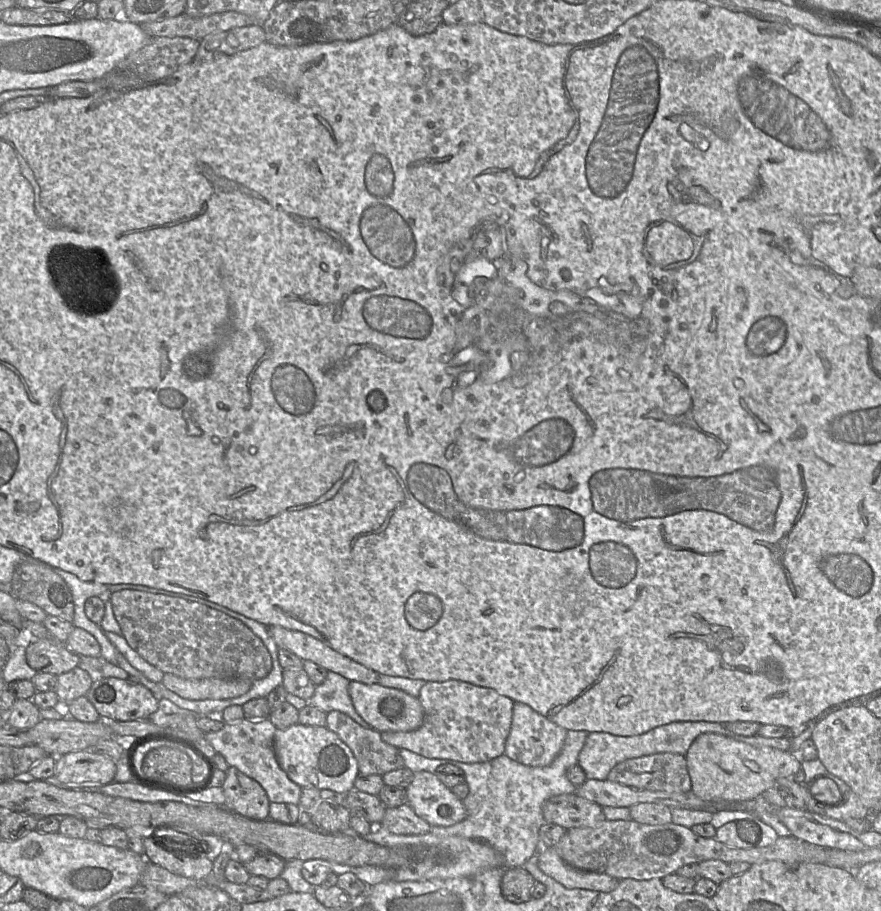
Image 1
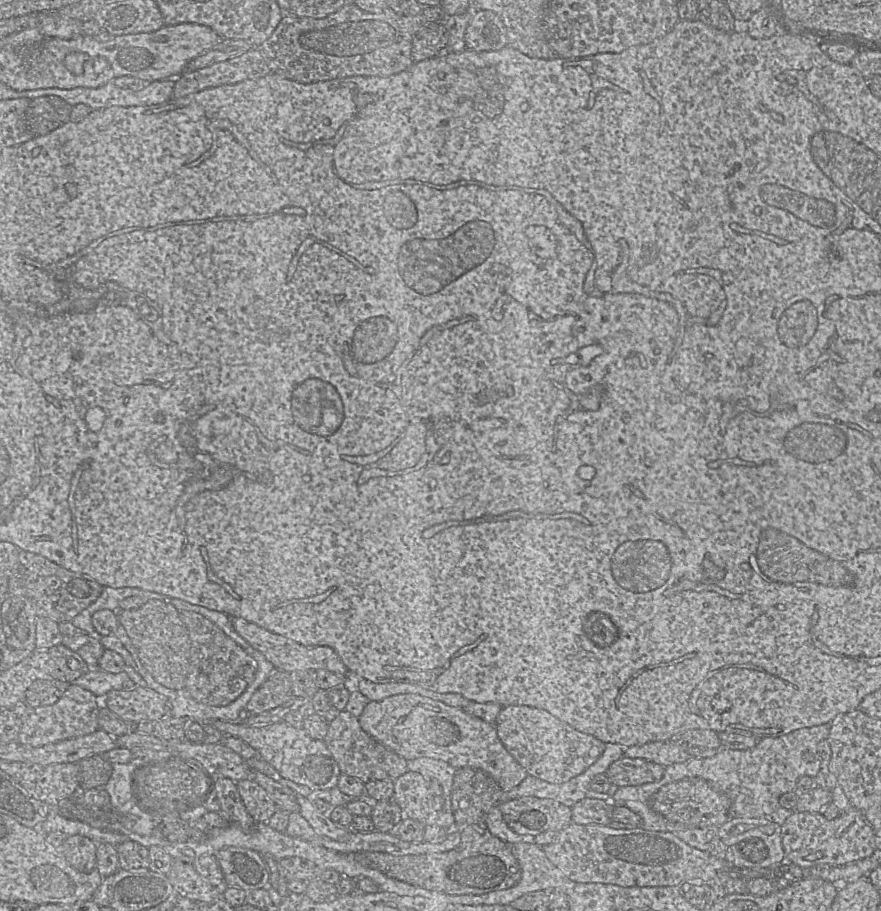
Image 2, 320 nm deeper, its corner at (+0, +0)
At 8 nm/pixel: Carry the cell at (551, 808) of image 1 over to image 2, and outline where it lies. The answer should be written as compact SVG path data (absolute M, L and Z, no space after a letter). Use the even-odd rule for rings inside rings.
M513 797L500 803L500 816L521 838L531 838L543 830L560 829L571 822L571 806L553 798Z

